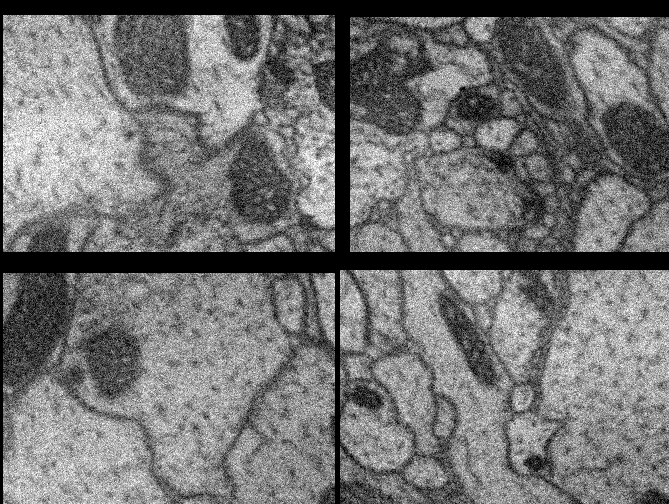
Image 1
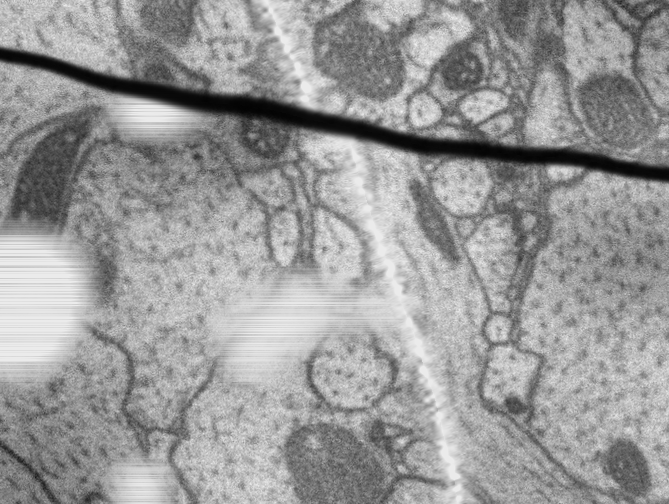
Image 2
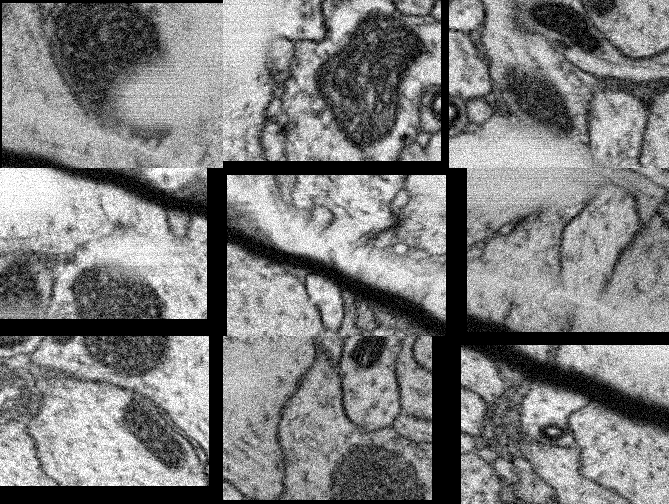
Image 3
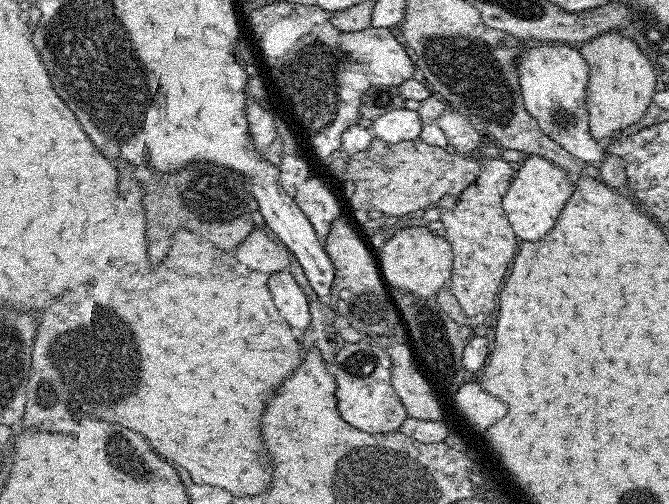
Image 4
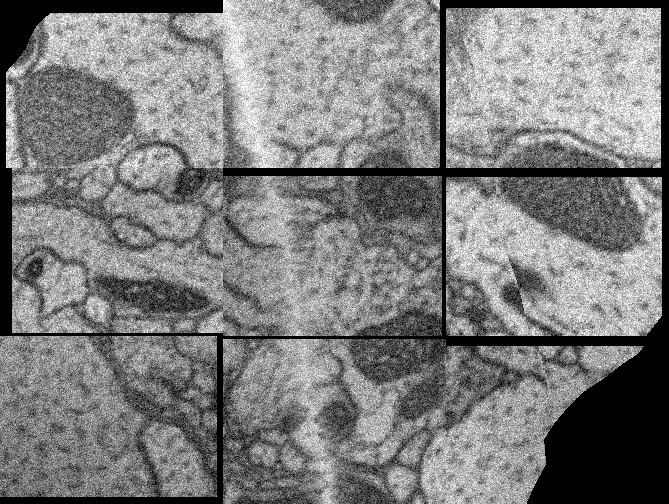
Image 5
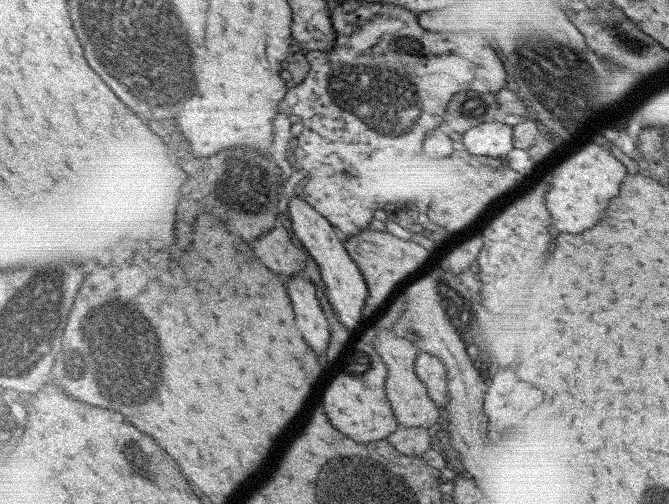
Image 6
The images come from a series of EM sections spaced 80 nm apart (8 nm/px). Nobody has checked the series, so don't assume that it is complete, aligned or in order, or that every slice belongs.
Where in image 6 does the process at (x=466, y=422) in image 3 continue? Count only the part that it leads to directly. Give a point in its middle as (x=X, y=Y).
(x=411, y=400)

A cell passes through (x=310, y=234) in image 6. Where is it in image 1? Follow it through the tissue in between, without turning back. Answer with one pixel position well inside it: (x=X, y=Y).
(x=344, y=309)

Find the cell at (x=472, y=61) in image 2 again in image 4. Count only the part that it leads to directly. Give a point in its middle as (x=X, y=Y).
(x=379, y=100)

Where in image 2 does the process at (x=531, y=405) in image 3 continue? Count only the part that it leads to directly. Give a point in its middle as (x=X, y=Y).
(x=509, y=381)

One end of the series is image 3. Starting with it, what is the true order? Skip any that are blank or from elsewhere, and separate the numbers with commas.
3, 4, 6, 5, 1, 2

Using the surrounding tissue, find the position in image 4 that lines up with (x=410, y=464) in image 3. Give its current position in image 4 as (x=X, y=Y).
(x=425, y=466)

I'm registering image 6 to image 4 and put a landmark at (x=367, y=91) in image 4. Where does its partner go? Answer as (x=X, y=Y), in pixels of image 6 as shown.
(x=454, y=98)

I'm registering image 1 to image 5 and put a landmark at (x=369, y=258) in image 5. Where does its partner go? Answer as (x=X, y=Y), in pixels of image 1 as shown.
(x=318, y=169)

